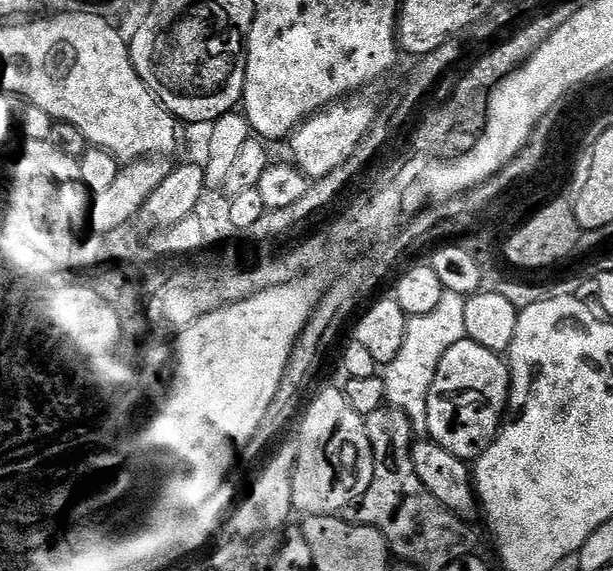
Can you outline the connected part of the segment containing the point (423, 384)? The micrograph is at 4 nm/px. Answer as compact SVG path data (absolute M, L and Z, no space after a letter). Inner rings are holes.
M444 291L441 302L437 302L437 306L429 310L429 314L410 317L405 330L405 342L401 342L401 350L397 350L397 358L393 358L393 362L386 365L383 381L387 387L387 404L406 413L411 419L412 429L426 429L429 390L433 390L433 382L437 378L437 366L441 366L441 358L445 358L445 354L449 354L449 350L457 346L457 342L467 339L466 301L466 296Z

